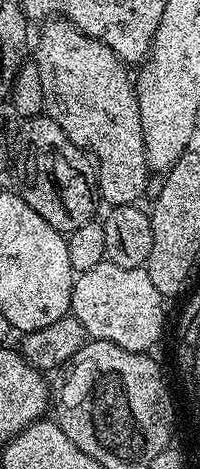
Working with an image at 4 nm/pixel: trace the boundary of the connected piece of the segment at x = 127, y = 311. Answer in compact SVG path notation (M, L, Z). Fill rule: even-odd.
M106 259L91 267L91 271L74 276L69 308L92 340L110 341L127 351L149 353L165 333L165 305L166 298L155 291L148 268L128 269Z

